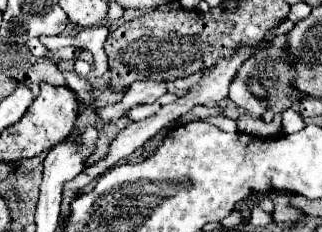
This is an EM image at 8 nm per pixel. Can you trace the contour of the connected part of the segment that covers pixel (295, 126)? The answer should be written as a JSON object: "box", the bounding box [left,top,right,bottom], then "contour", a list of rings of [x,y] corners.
{"box":[283,108,305,132],"contour":[[[287,108],[287,110],[283,112],[283,130],[285,130],[285,132],[297,132],[297,130],[301,130],[303,126],[305,126],[305,122],[303,122],[303,118],[301,118],[295,110]]]}

